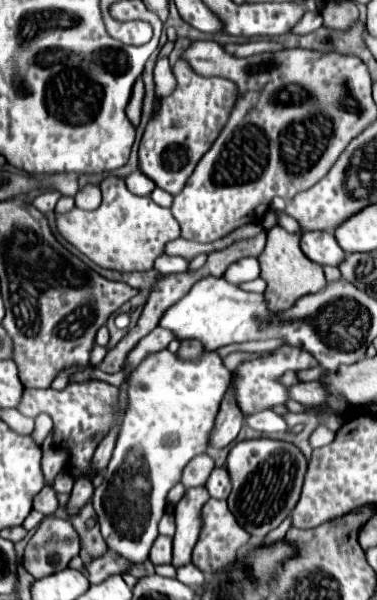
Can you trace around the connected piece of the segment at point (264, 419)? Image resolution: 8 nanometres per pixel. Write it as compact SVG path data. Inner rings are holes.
M271 409L269 411L259 411L257 415L249 415L249 419L245 419L247 425L255 431L261 431L261 433L277 433L277 431L285 431L287 425L283 421L283 417L279 417L277 413L273 413Z

